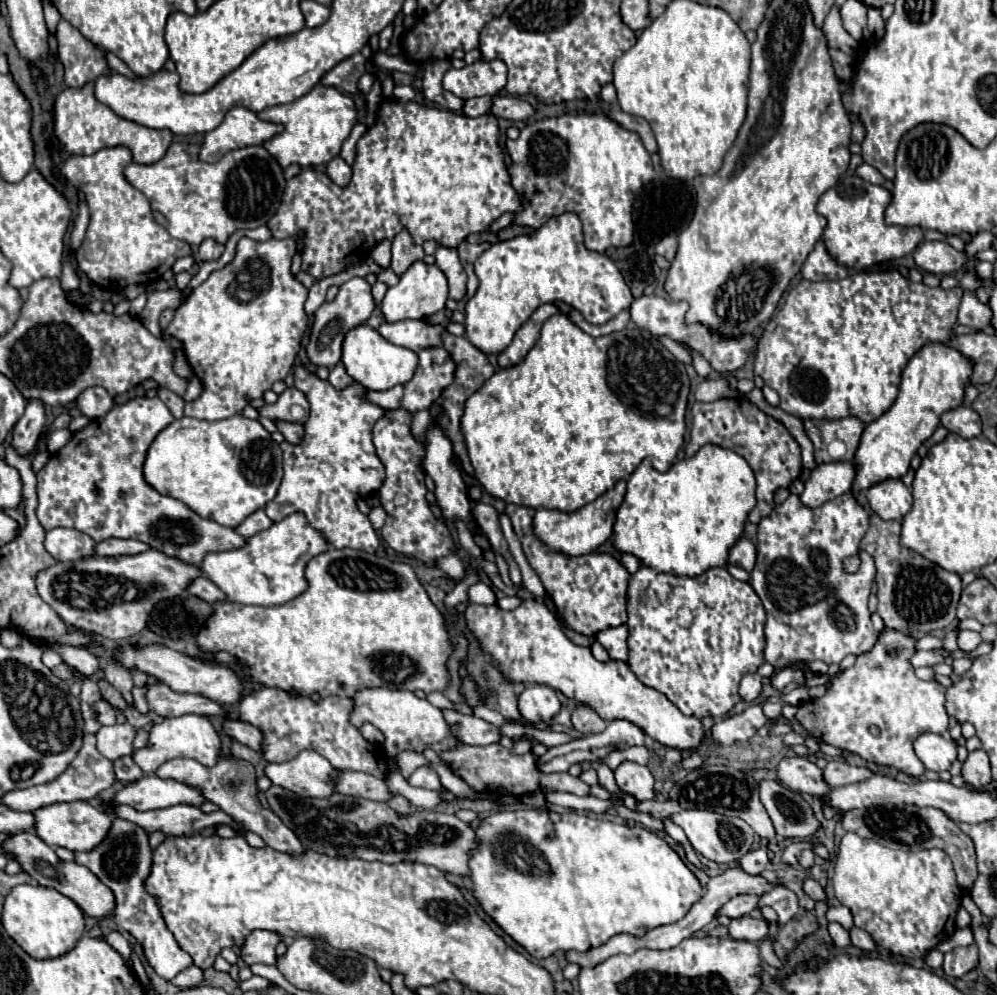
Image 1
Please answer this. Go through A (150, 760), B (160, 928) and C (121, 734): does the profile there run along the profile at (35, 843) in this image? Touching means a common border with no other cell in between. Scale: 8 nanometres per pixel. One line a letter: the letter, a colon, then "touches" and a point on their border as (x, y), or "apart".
A: apart
B: touches (101, 881)
C: apart

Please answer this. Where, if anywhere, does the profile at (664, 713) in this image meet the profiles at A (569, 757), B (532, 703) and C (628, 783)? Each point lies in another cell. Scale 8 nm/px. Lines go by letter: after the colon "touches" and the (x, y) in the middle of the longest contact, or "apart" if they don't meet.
A: touches (632, 722)
B: touches (548, 686)
C: apart

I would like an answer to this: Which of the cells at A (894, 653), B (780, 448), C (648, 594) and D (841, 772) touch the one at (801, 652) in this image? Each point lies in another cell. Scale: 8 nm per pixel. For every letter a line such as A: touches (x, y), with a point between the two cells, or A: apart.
A: touches (871, 648)
B: touches (767, 514)
C: touches (765, 618)
D: apart

